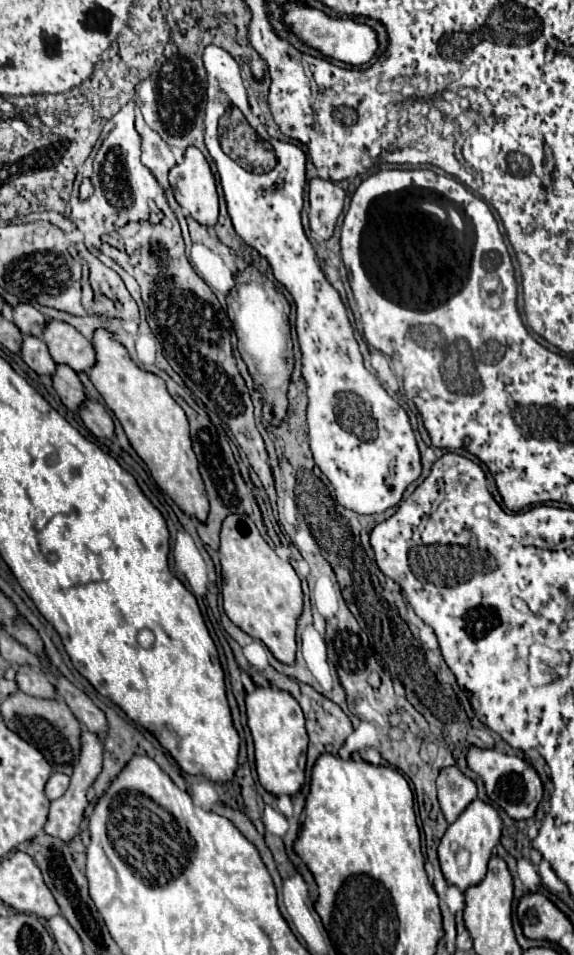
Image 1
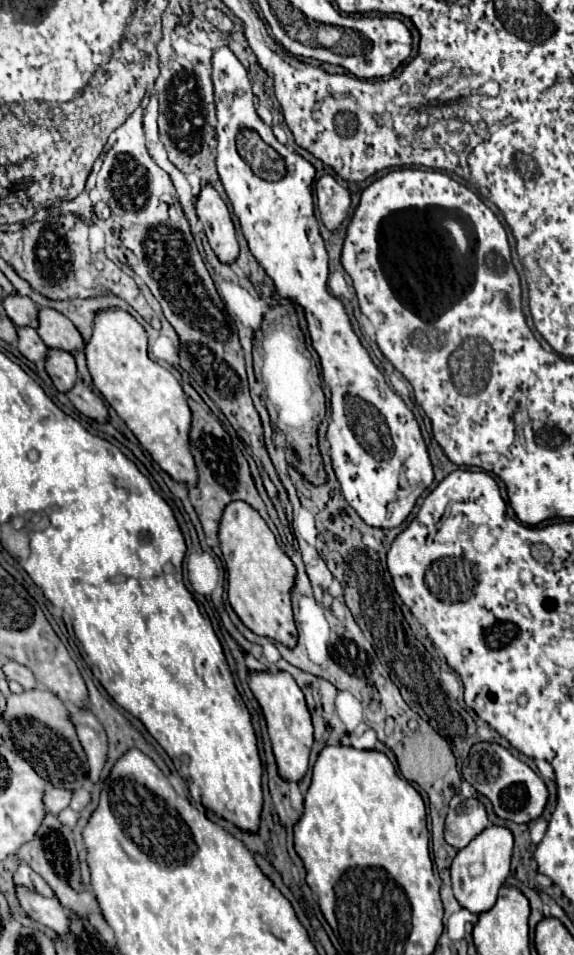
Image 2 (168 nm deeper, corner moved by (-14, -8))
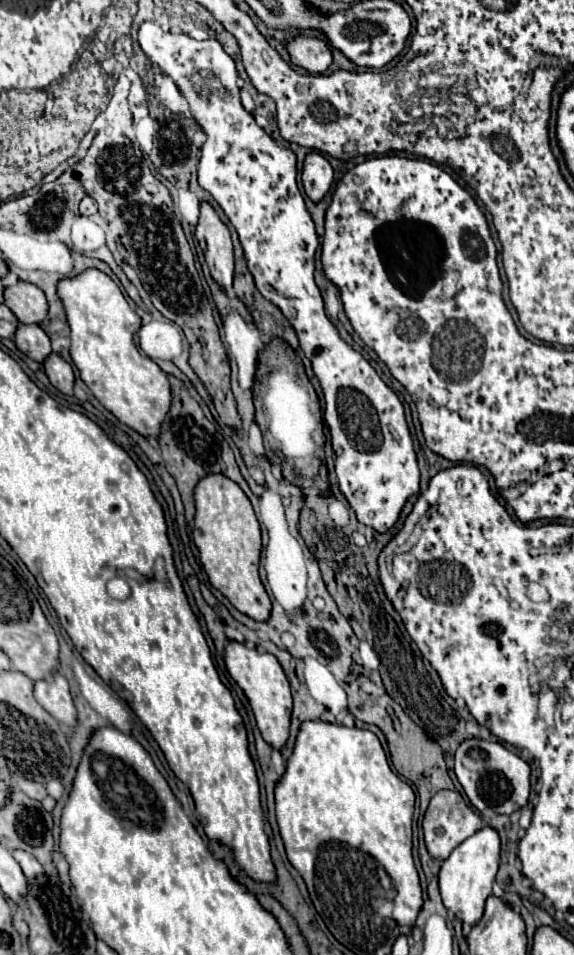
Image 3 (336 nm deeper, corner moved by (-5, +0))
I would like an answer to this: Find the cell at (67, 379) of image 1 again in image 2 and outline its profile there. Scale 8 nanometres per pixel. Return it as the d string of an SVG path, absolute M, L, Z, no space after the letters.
M48 347L44 367L46 367L46 373L50 375L52 383L56 385L56 389L62 391L62 393L72 389L74 383L78 381L76 363L74 363L74 357L68 351Z

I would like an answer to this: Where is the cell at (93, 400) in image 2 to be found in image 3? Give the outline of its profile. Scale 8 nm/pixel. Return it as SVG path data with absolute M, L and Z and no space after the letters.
M51 353L47 357L47 361L43 363L43 367L45 367L45 373L47 373L47 377L49 377L49 381L51 381L53 387L57 387L65 395L73 395L75 375L73 375L71 365L65 359L61 359L59 355Z

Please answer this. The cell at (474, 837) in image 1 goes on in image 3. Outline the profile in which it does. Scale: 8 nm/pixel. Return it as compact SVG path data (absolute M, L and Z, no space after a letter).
M483 827L469 839L465 839L455 851L443 861L439 871L439 889L443 905L453 911L465 925L475 925L485 907L485 899L491 895L491 885L495 881L499 867L499 835L493 827Z

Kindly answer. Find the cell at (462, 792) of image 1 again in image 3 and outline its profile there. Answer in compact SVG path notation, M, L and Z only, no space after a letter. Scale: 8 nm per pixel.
M439 791L437 795L433 795L425 817L423 817L423 833L425 833L425 843L427 849L433 857L437 859L447 859L451 855L451 851L463 843L467 837L471 837L473 833L477 833L483 827L483 821L479 817L479 813L475 813L465 799L461 797L459 791Z

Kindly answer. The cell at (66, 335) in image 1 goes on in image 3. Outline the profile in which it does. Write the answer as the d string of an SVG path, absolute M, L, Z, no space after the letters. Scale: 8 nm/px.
M19 281L5 289L5 305L15 313L21 323L39 325L47 319L47 299L39 287Z

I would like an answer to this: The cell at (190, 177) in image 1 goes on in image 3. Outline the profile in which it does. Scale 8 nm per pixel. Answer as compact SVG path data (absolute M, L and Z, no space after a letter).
M203 201L201 215L195 231L199 245L203 249L205 261L213 279L225 289L231 291L233 283L233 243L227 225L219 219L215 209Z

